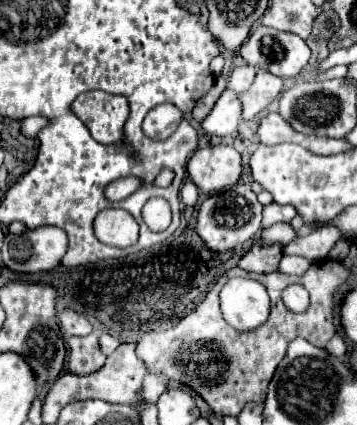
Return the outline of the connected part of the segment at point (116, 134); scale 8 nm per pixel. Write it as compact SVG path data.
M84 92L72 102L72 112L102 144L118 144L128 120L128 100L106 92Z

